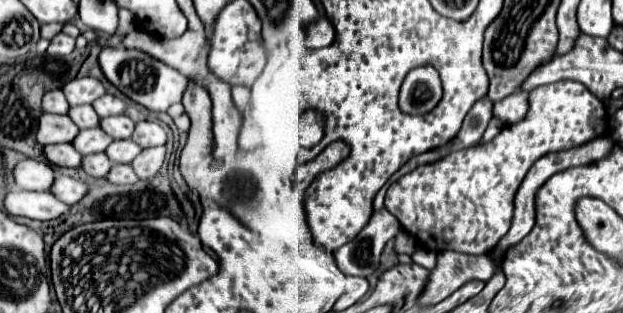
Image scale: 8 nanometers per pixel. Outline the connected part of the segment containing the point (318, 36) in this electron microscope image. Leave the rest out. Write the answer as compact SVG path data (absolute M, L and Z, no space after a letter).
M320 17L318 21L314 21L310 27L308 27L308 33L306 33L306 47L310 49L320 49L320 47L329 46L334 41L334 29L332 29L332 23L324 17Z

